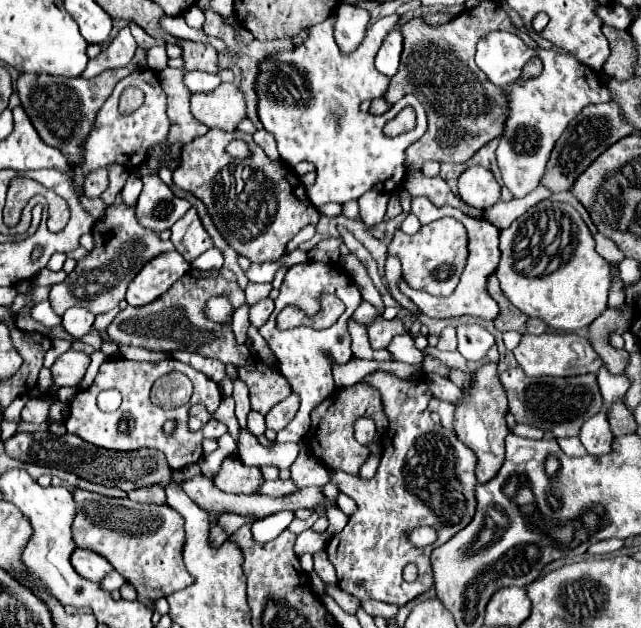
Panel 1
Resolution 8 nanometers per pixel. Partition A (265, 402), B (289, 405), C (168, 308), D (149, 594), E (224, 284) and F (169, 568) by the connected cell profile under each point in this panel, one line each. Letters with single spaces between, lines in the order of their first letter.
A
B
C E
D F

